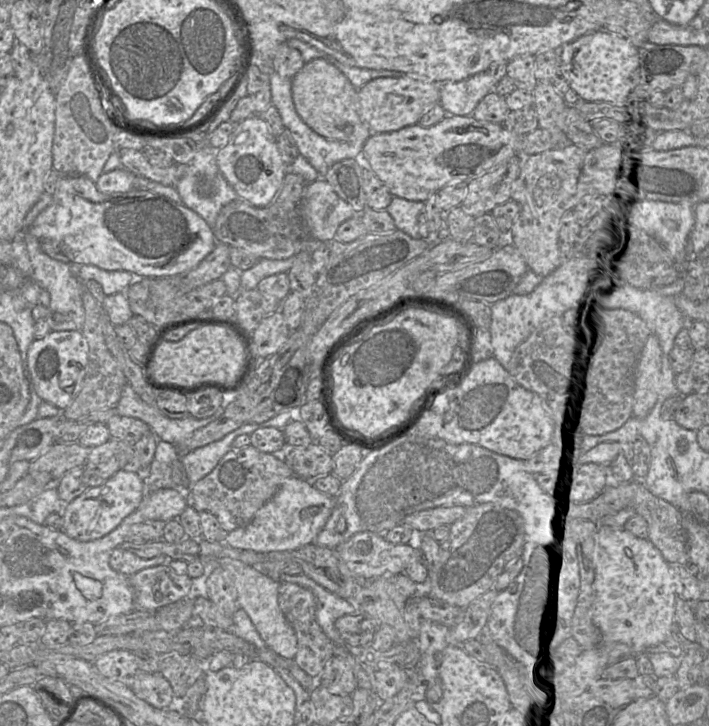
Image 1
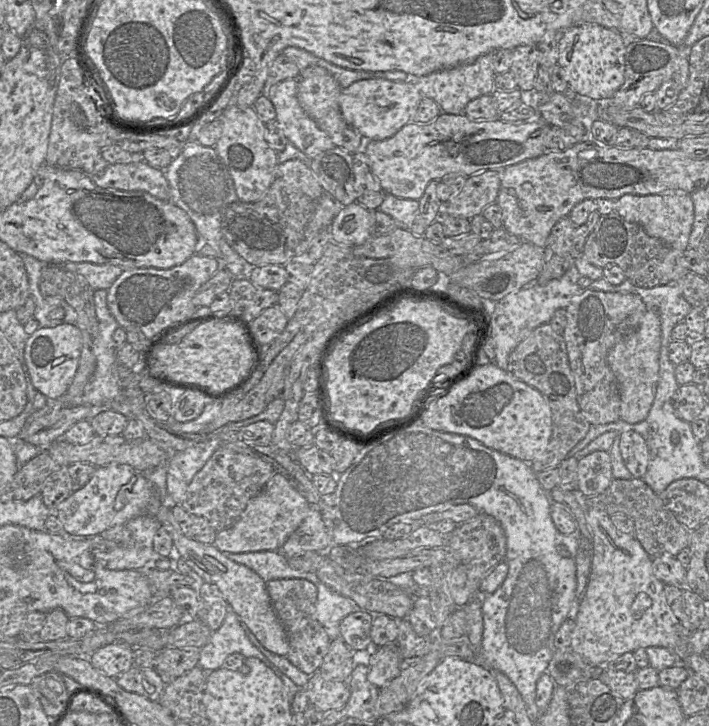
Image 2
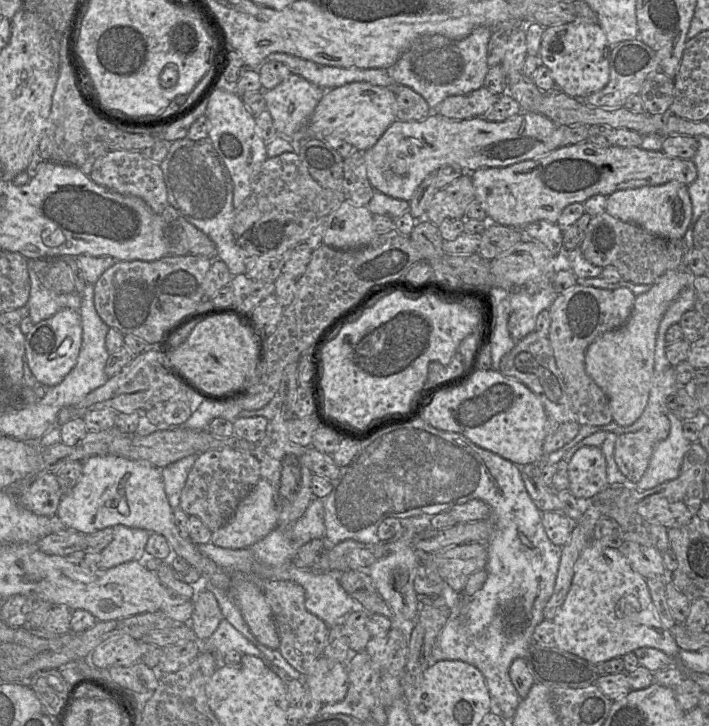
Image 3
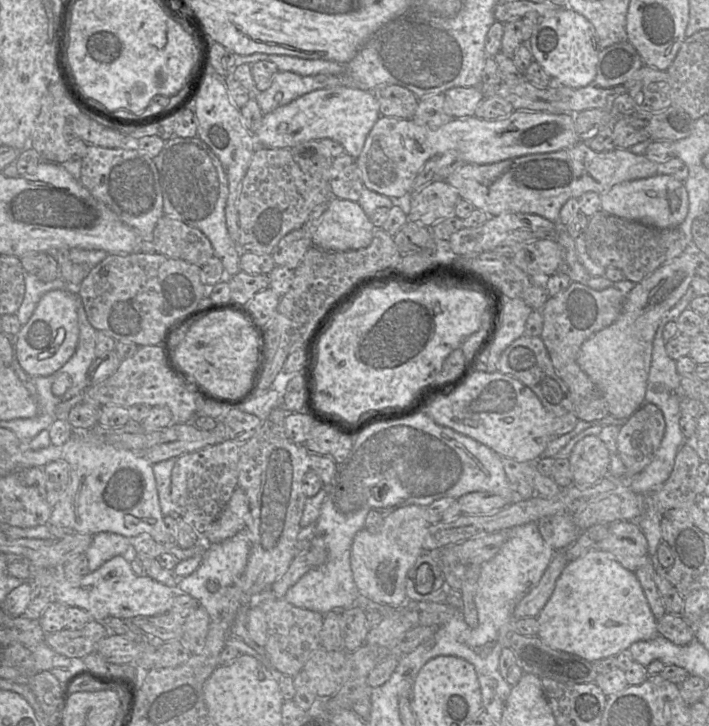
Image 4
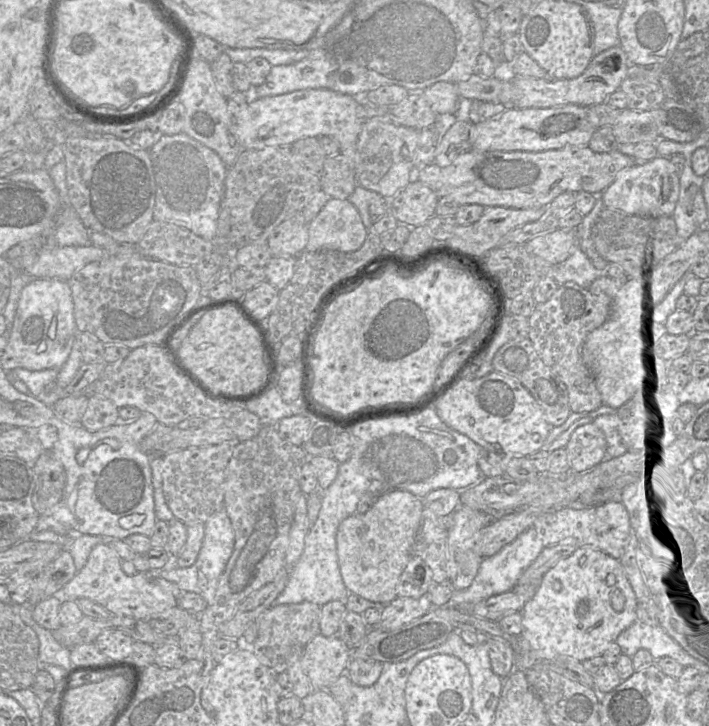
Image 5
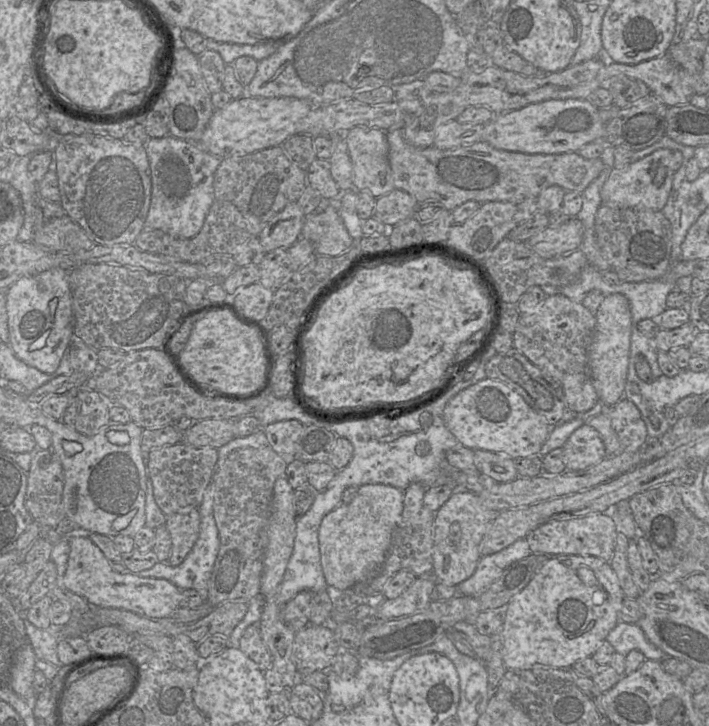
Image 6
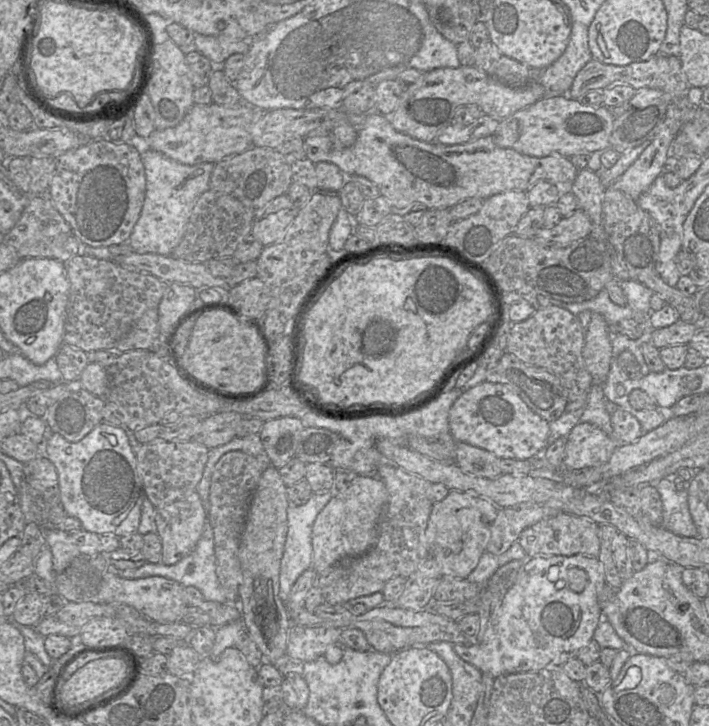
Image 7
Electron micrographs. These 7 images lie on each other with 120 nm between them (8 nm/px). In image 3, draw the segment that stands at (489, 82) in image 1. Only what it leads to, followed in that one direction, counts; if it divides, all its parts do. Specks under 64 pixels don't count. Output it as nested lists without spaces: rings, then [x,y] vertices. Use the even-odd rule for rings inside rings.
[[[481,26],[468,36],[451,40],[440,35],[428,35],[417,40],[387,69],[396,84],[419,93],[434,110],[449,96],[465,96],[484,85],[489,70],[487,47],[493,29]]]

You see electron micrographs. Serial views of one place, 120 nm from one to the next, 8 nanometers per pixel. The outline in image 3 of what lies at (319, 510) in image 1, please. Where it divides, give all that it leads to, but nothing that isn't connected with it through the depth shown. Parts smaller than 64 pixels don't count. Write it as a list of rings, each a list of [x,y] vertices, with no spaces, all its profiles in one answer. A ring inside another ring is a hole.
[[[260,479],[252,491],[239,503],[232,518],[212,532],[211,543],[221,548],[250,548],[271,533],[278,524],[273,489],[265,479]]]

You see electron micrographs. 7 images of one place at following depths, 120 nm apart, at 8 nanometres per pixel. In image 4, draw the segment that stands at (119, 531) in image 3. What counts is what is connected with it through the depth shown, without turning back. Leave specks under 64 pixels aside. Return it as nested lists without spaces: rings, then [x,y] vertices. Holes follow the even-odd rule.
[[[100,532],[93,535],[85,555],[89,570],[94,571],[111,558],[131,551],[131,538],[113,532]]]

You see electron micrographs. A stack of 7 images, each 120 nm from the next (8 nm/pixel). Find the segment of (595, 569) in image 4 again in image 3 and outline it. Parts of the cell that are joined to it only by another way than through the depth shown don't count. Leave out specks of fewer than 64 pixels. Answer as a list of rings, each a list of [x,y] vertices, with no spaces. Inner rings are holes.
[[[589,541],[574,565],[574,575],[566,598],[552,619],[556,647],[594,664],[623,657],[638,648],[659,649],[677,658],[681,649],[669,629],[665,628],[653,605],[646,578],[634,571],[619,549]]]

